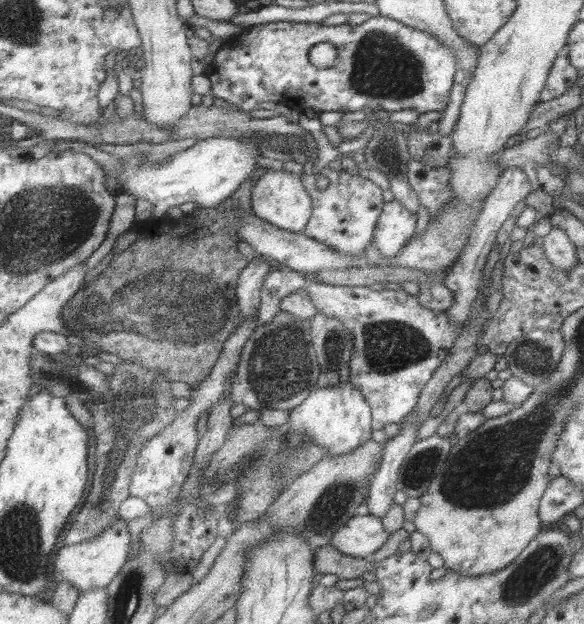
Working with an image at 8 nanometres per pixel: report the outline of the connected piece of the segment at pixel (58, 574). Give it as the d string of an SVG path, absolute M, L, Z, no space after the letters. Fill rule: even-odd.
M120 519L111 529L98 535L86 543L63 546L58 555L58 561L54 563L53 571L58 584L65 582L76 587L81 593L92 592L99 588L108 588L115 582L118 574L127 565L132 553L132 529L128 527L128 520Z

